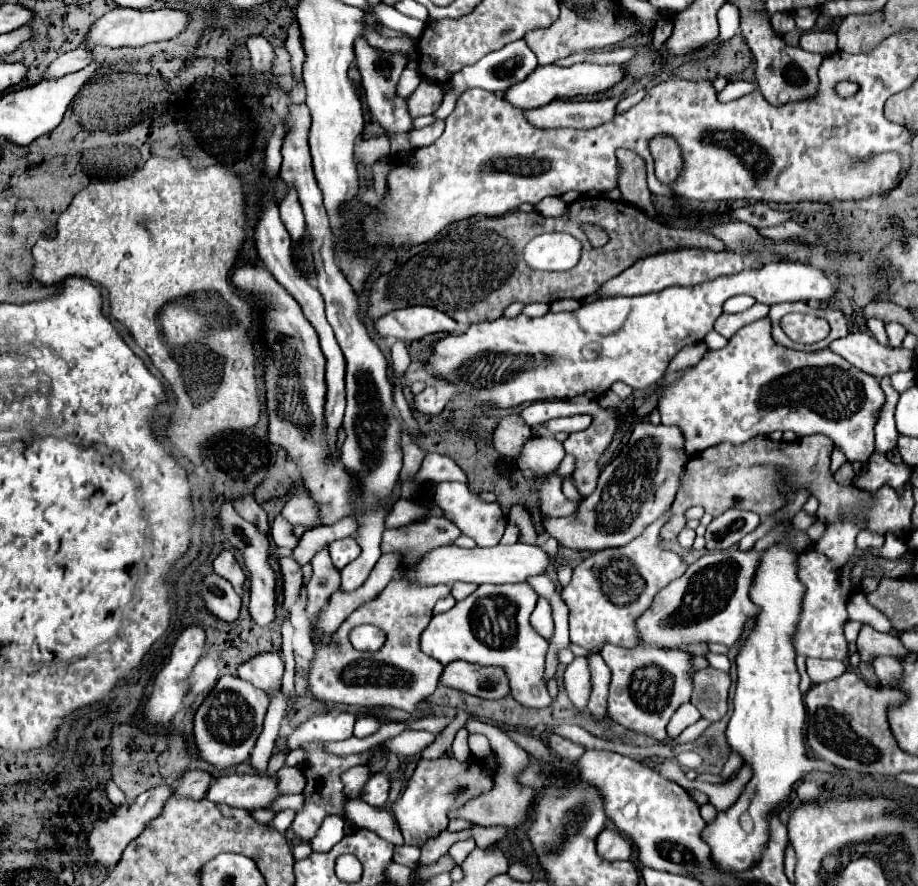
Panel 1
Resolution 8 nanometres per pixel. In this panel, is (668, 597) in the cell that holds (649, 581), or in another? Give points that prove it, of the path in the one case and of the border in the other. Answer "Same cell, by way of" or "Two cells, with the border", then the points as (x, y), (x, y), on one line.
Two cells, with the border (640, 643), (637, 620), (641, 617), (641, 614), (644, 614), (652, 606), (655, 596), (665, 586), (673, 583), (687, 571), (689, 562)

